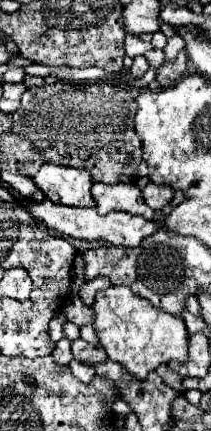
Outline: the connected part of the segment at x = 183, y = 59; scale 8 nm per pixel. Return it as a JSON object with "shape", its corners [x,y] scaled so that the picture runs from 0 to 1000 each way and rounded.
{"shape":[[[853,118],[825,142],[777,142],[777,146],[758,151],[758,160],[739,165],[739,188],[749,188],[768,202],[806,202],[806,197],[825,197],[844,183],[872,179],[882,155],[891,155],[891,132],[882,132],[872,118]]]}

